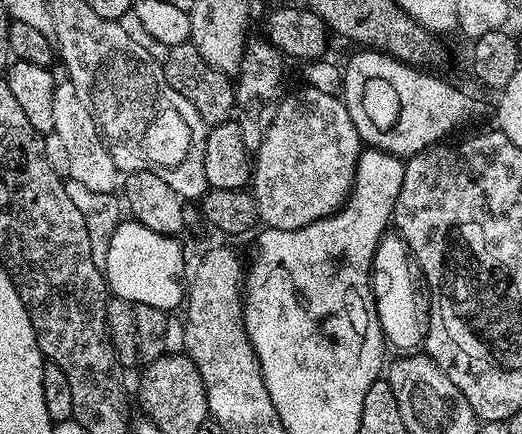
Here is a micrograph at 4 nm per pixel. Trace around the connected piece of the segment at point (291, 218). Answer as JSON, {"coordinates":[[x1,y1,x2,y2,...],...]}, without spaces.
{"coordinates":[[308,85,302,87,280,98,277,113,273,113,273,121,253,155,253,194,259,210,258,222,272,231,301,229,318,219,328,219,342,207,355,183,361,140,346,102,338,94,321,93]]}

